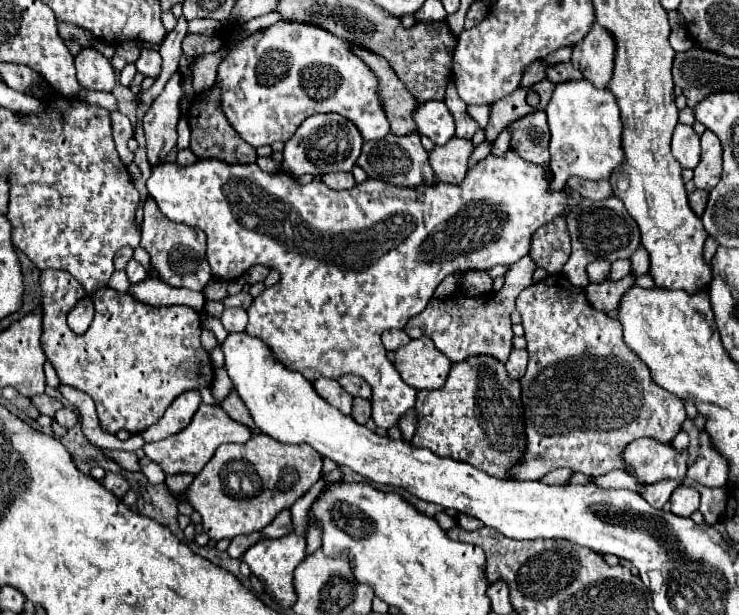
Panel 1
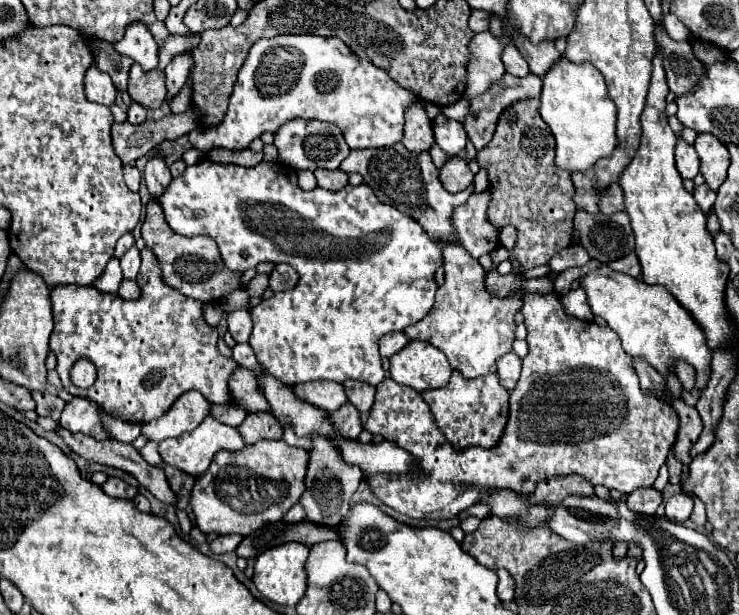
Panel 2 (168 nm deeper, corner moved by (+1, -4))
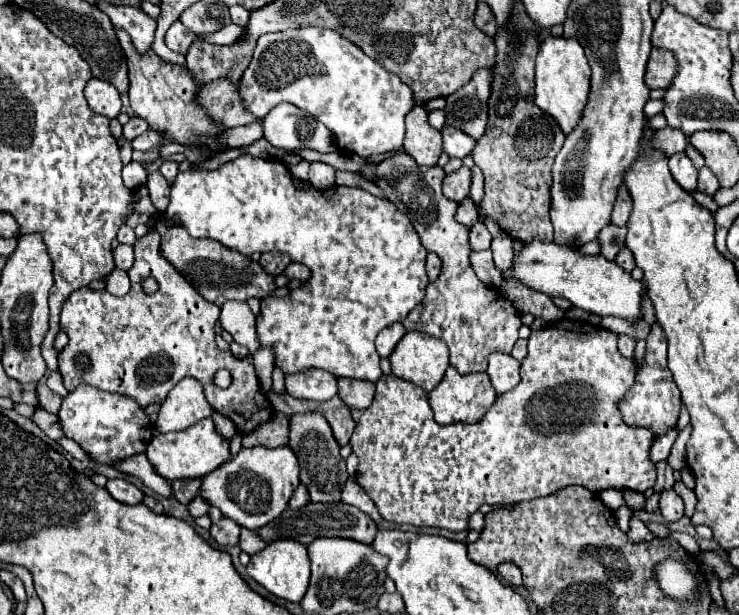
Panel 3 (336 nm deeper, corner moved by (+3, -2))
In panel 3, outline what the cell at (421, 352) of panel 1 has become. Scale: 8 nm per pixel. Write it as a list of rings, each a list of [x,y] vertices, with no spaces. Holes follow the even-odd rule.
[[[409,331],[389,359],[393,375],[419,385],[429,393],[441,383],[449,367],[449,349],[437,337]]]

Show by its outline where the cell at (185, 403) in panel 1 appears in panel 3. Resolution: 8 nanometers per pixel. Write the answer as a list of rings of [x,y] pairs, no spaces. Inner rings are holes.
[[[185,377],[171,389],[167,399],[163,401],[157,417],[157,429],[161,433],[181,431],[197,423],[199,419],[211,417],[211,413],[213,407],[207,403],[199,381]]]

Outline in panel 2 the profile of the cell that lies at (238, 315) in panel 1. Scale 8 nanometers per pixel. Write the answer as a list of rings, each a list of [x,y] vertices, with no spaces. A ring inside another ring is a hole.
[[[239,309],[239,311],[231,311],[227,317],[229,323],[229,333],[233,335],[233,339],[237,343],[245,343],[251,335],[251,315],[247,309]]]

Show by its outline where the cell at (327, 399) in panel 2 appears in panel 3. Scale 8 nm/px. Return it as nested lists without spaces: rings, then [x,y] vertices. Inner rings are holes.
[[[307,369],[303,373],[289,373],[285,375],[285,389],[297,399],[311,399],[311,401],[329,401],[337,395],[337,379],[323,371],[323,369]]]

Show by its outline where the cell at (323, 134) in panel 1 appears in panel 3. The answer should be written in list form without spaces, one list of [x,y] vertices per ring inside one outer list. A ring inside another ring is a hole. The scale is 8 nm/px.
[[[283,103],[263,119],[265,139],[279,149],[315,149],[319,153],[333,153],[337,145],[331,131],[327,131],[307,111]]]

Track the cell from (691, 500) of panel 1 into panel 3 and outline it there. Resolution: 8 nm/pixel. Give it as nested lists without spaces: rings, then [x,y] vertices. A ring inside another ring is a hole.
[[[667,489],[667,491],[661,493],[659,509],[661,509],[661,513],[663,513],[667,523],[669,521],[679,521],[683,517],[683,513],[685,513],[683,511],[683,501],[681,501],[681,497],[673,489]]]

